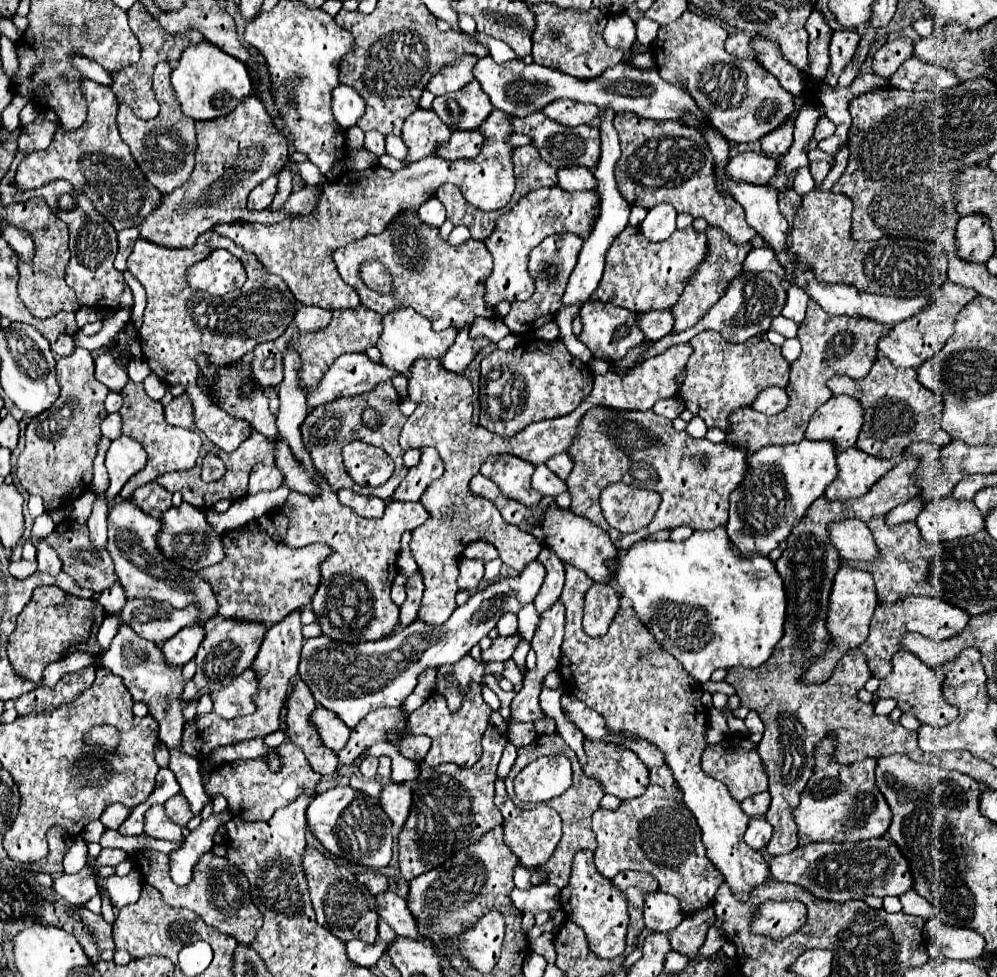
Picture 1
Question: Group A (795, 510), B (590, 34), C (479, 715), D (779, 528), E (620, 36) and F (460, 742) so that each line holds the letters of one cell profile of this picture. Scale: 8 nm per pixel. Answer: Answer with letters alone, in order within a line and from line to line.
A D
B
C F
E

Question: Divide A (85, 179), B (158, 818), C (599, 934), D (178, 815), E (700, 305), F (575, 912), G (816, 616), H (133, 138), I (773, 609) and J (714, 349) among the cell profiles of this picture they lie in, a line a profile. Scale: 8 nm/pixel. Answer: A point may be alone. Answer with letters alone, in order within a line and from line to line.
A
B
C F
D
E
G
H
I
J

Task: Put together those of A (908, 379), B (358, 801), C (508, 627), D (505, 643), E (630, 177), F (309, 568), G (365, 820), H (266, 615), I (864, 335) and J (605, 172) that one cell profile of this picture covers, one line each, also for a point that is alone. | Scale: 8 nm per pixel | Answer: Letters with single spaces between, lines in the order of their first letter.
A
B G
C
D
E
F H
I
J

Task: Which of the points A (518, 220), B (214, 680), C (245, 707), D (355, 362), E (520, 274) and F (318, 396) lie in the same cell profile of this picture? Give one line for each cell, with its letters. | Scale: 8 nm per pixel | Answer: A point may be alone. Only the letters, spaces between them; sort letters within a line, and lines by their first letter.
A E
B
C
D F

